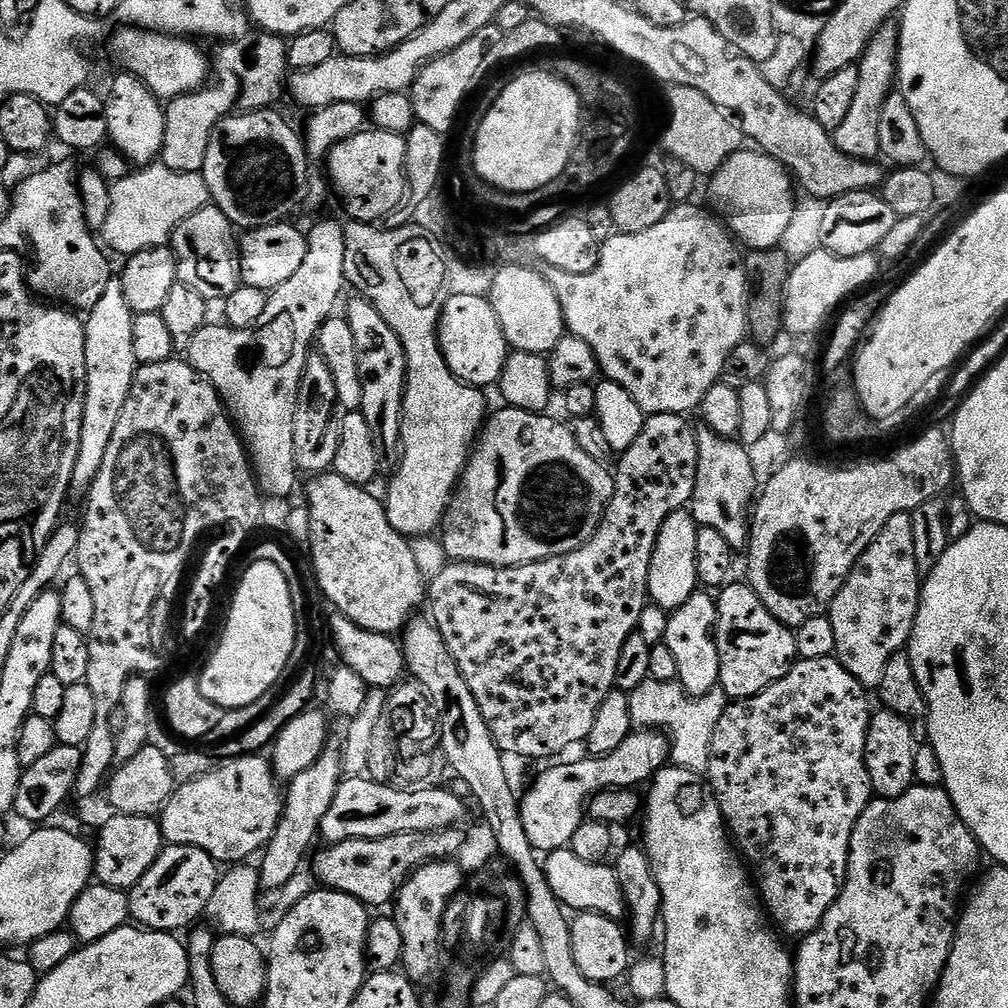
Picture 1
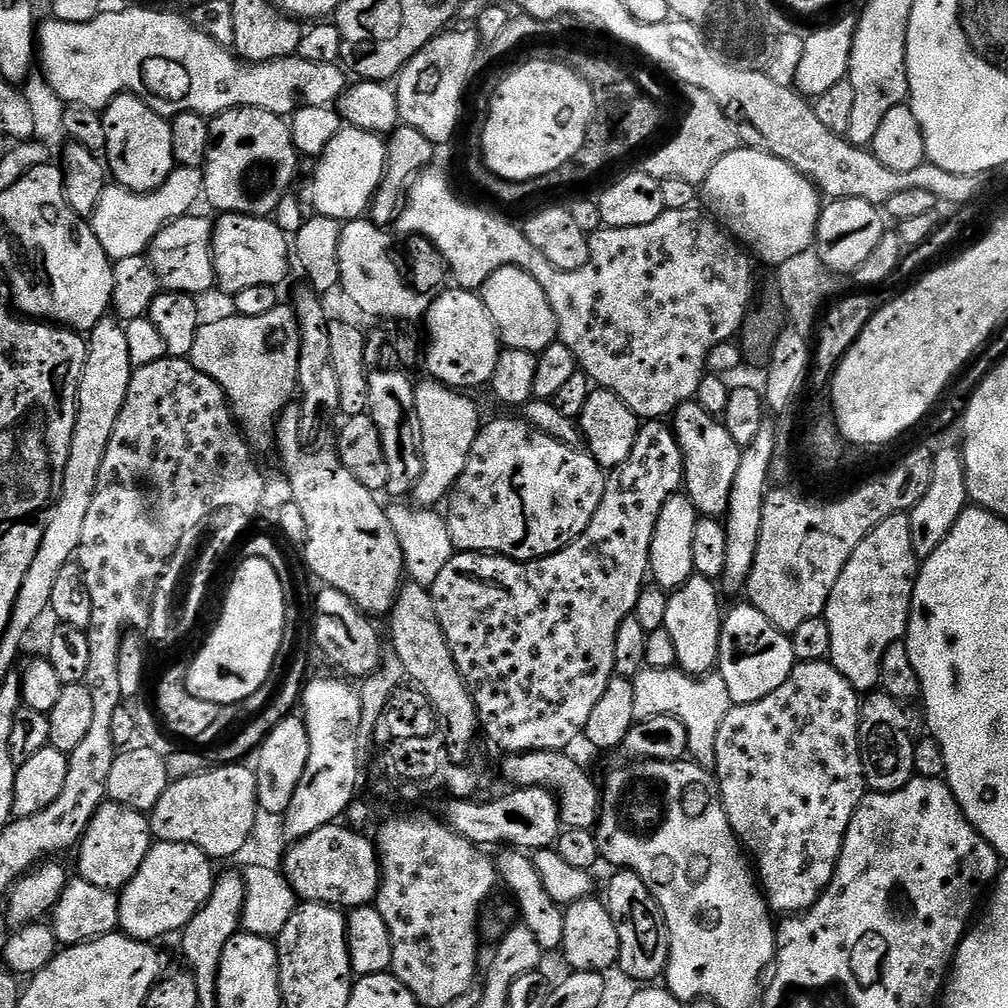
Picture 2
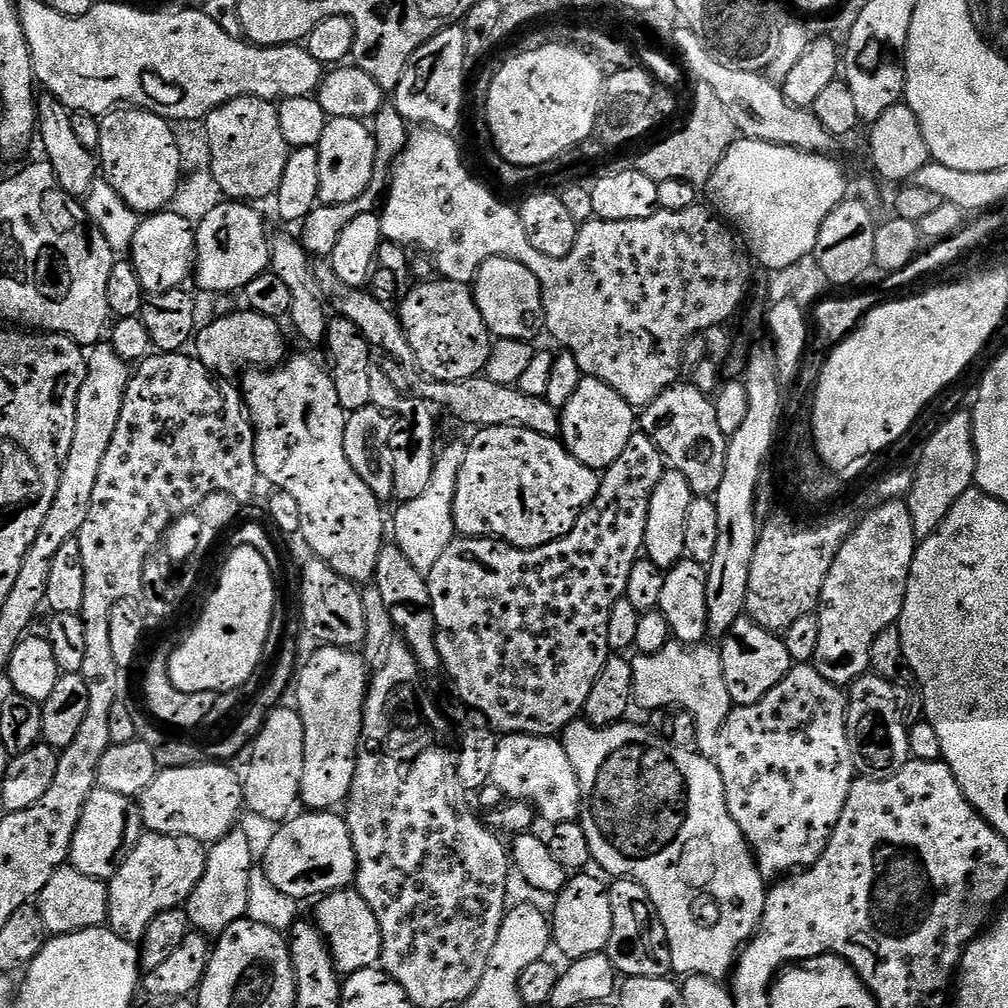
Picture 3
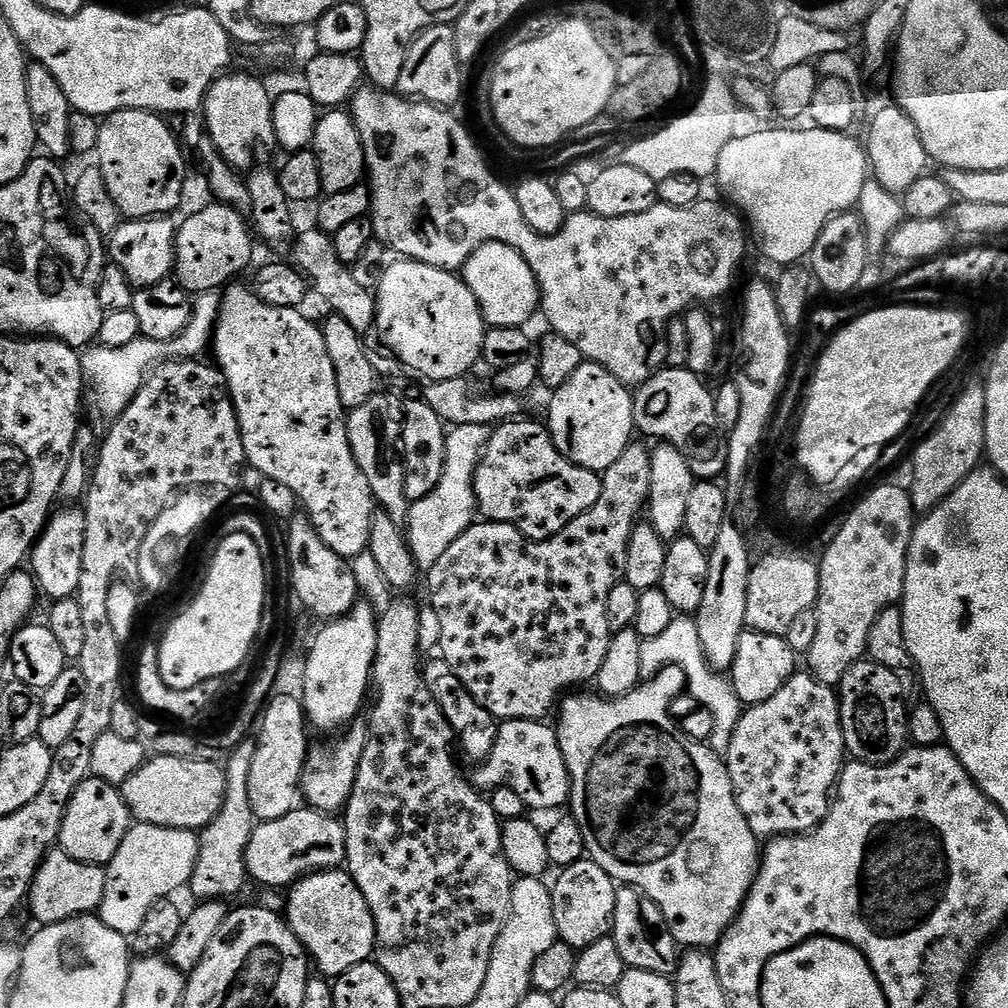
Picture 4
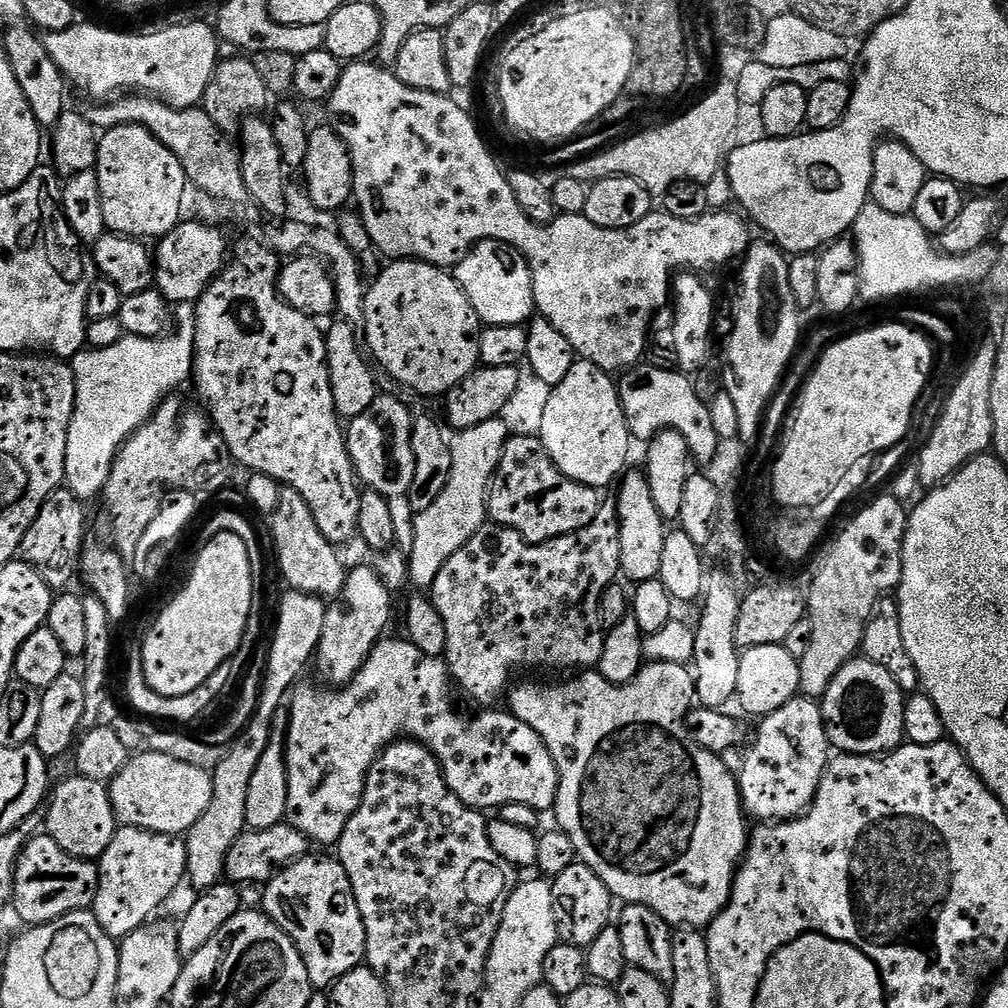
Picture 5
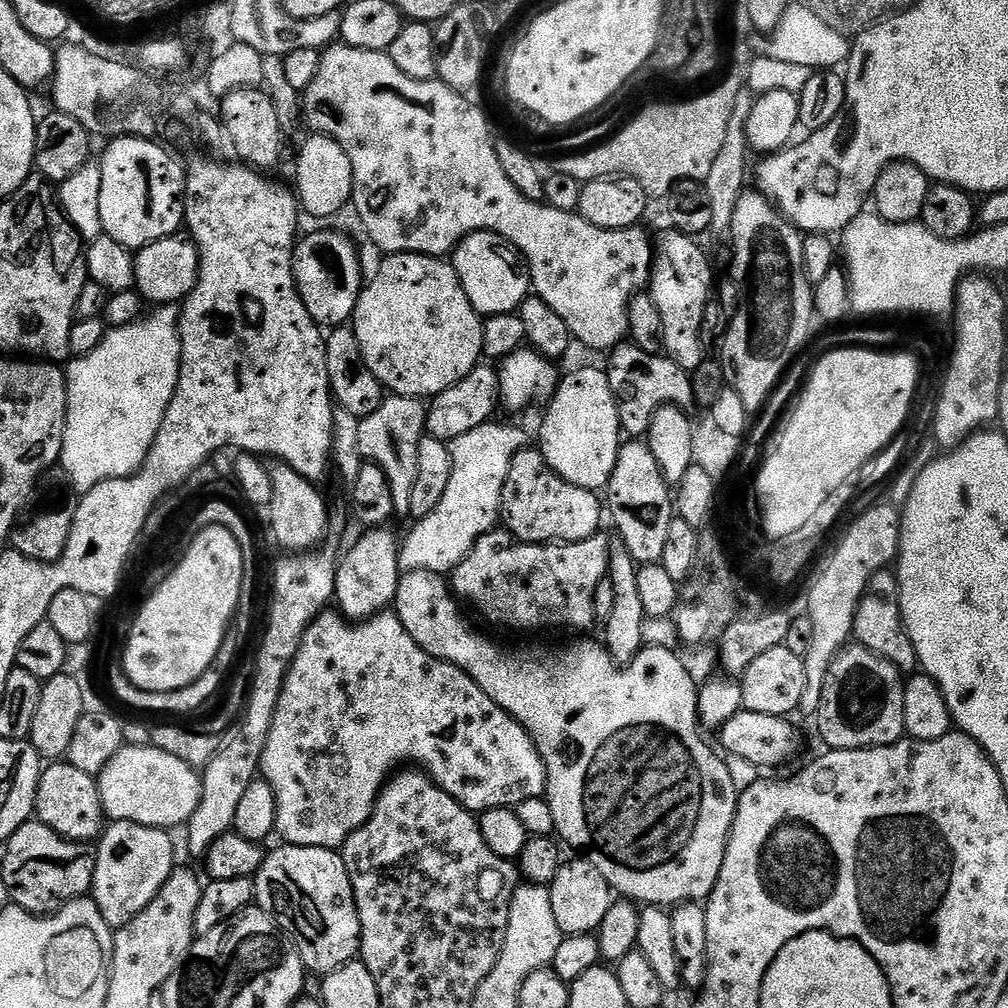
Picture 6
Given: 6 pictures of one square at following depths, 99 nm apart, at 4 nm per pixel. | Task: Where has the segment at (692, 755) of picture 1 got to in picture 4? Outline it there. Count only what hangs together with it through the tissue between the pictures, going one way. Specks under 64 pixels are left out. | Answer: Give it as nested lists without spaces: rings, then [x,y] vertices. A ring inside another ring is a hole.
[[[680,614],[672,619],[670,626],[660,636],[642,643],[641,681],[649,681],[664,668],[677,668],[688,679],[687,695],[693,696],[699,707],[705,708],[712,715],[712,738],[710,747],[717,754],[727,753],[730,738],[738,726],[742,715],[742,705],[731,683],[723,675],[713,672],[706,662],[706,654],[702,654],[702,642],[698,639],[698,626],[695,619]]]

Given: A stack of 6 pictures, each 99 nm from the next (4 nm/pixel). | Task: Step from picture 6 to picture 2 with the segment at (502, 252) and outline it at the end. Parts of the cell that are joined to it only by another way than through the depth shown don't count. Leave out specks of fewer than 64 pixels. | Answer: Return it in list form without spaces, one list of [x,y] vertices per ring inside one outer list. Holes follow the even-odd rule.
[[[499,268],[490,274],[482,289],[482,299],[490,318],[494,318],[500,331],[500,343],[504,348],[526,350],[537,354],[546,346],[557,343],[558,333],[554,310],[538,282],[530,273],[521,268]]]

